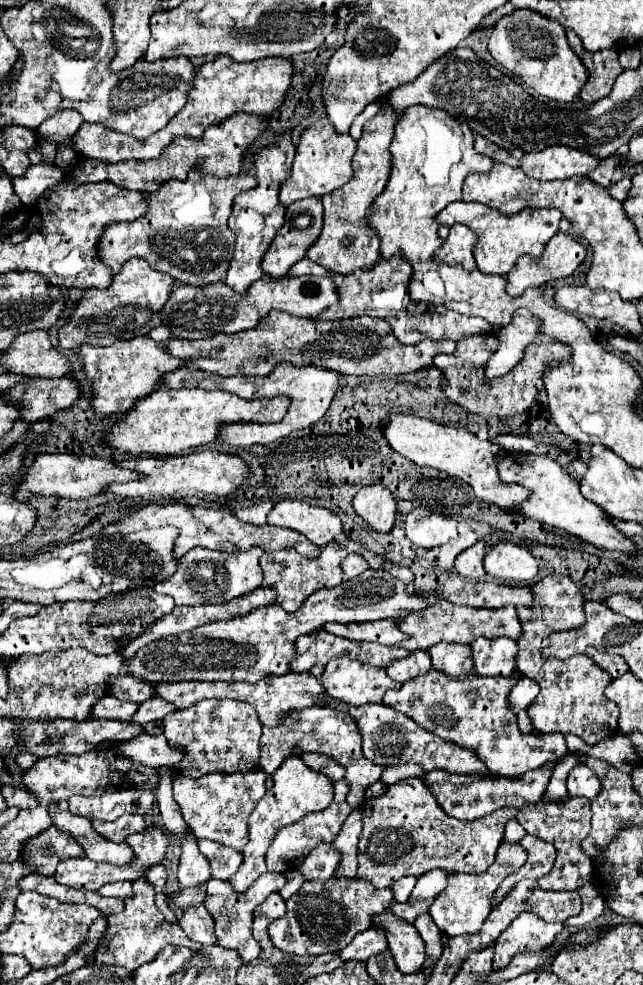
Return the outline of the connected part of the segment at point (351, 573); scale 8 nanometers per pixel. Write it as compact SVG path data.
M352 553L352 555L348 555L348 557L344 559L342 569L344 569L346 579L354 579L354 577L358 577L362 571L368 569L368 561L366 561L362 555Z

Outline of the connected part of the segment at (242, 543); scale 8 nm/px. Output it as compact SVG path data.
M194 509L194 515L208 523L210 529L220 531L220 533L230 533L230 541L240 549L240 551L250 551L252 547L260 547L264 551L274 551L274 549L296 549L304 557L318 557L322 553L322 547L314 545L312 541L304 539L304 535L292 531L292 529L282 529L274 525L250 525L240 519L236 519L232 513L230 515L220 515L220 511L210 511L210 509Z

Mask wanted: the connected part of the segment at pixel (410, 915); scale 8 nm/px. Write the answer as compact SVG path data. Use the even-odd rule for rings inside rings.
M428 871L428 875L418 877L418 883L410 895L410 899L406 903L394 903L392 911L396 911L394 915L406 919L408 923L414 923L414 919L422 913L428 913L428 907L432 905L432 901L436 899L436 895L440 891L444 891L444 887L448 887L448 875L450 871Z

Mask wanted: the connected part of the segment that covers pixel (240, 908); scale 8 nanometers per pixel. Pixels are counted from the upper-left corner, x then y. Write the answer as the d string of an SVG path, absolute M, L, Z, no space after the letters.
M266 873L262 875L246 893L236 893L232 889L232 885L228 881L218 881L218 879L210 879L206 885L206 899L204 905L210 911L210 915L214 917L214 929L216 929L216 939L220 947L226 949L234 949L240 953L240 959L244 963L250 963L252 959L258 959L260 955L260 945L256 943L256 939L252 937L252 911L256 905L260 905L270 893L278 891L280 887L284 887L286 877L282 873Z

